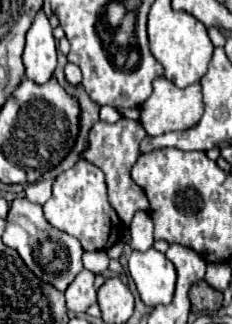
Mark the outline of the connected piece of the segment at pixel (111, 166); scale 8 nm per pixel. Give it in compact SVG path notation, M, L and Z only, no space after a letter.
M120 119L114 125L106 123L106 121L98 121L88 133L88 147L80 153L82 159L90 161L92 165L96 165L104 171L106 183L108 183L110 205L116 209L116 213L118 213L118 217L122 219L124 225L130 225L136 211L148 211L148 207L150 207L142 189L130 179L130 169L140 155L140 141L144 137L146 137L146 131L142 129L140 121Z

